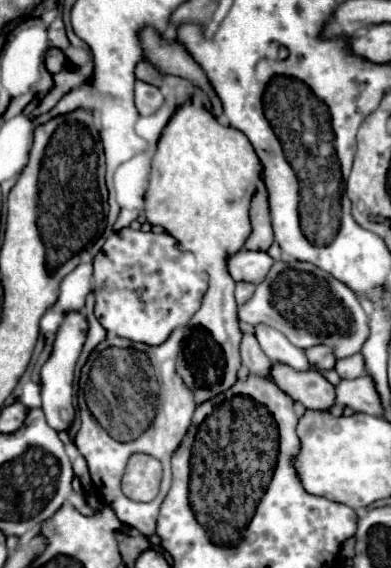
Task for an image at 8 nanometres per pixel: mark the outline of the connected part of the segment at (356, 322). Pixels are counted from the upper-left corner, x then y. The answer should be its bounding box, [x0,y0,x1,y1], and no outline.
[239,261,369,371]

